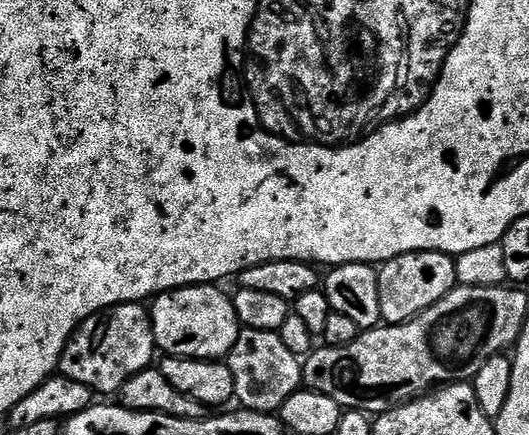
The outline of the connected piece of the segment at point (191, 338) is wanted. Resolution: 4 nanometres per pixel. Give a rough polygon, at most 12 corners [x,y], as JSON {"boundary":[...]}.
{"boundary":[[217,284],[153,298],[165,356],[216,361],[240,326]]}

